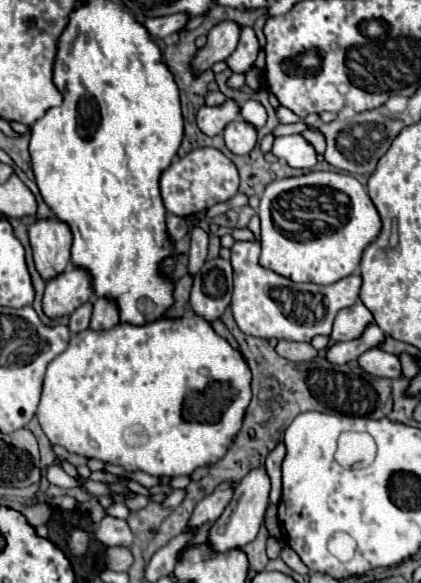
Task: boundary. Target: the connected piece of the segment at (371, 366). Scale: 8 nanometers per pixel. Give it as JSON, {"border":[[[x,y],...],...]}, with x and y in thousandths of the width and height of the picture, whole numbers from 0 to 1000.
{"border":[[[872,600],[848,614],[853,628],[886,645],[900,648],[952,648],[952,621],[943,611],[914,604],[914,600]]]}

